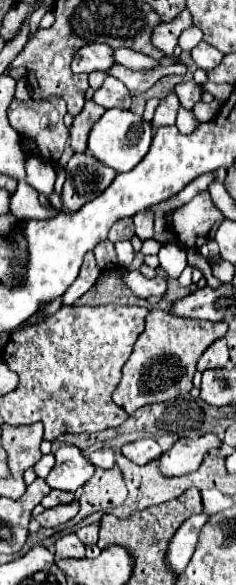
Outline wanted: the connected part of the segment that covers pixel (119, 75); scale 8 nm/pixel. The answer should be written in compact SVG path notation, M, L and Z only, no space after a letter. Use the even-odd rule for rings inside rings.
M174 64L167 67L157 65L149 71L133 71L133 69L127 69L123 65L117 65L111 67L111 71L107 71L111 77L119 79L125 83L125 87L131 91L131 93L145 93L149 87L153 87L161 77L165 75L177 74L184 75L187 68L182 64Z

